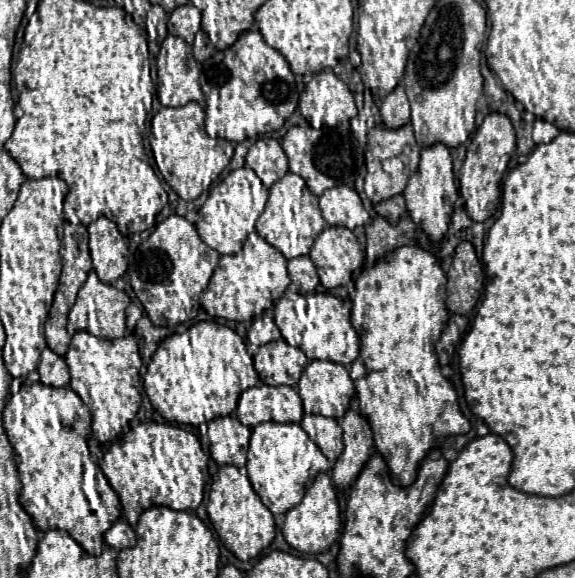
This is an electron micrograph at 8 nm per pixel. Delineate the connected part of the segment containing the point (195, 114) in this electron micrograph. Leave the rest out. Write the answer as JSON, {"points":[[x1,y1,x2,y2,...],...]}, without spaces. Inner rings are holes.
{"points":[[197,102,179,108,161,108,151,122,151,148,159,172,165,182,183,200,195,200,205,192,233,158,229,140,209,138,205,132,205,112]]}

